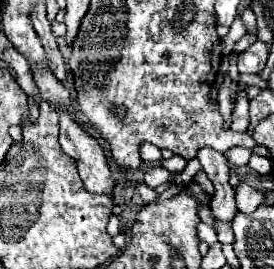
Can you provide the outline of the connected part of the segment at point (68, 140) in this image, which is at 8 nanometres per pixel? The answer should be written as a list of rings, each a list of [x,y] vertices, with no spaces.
[[[51,104],[51,106],[55,106],[59,114],[59,126],[61,126],[59,144],[63,152],[69,154],[77,162],[79,176],[85,188],[91,192],[111,194],[113,176],[111,176],[111,170],[107,166],[107,160],[99,142],[93,136],[89,136],[73,118],[69,118],[67,108],[59,104]]]

